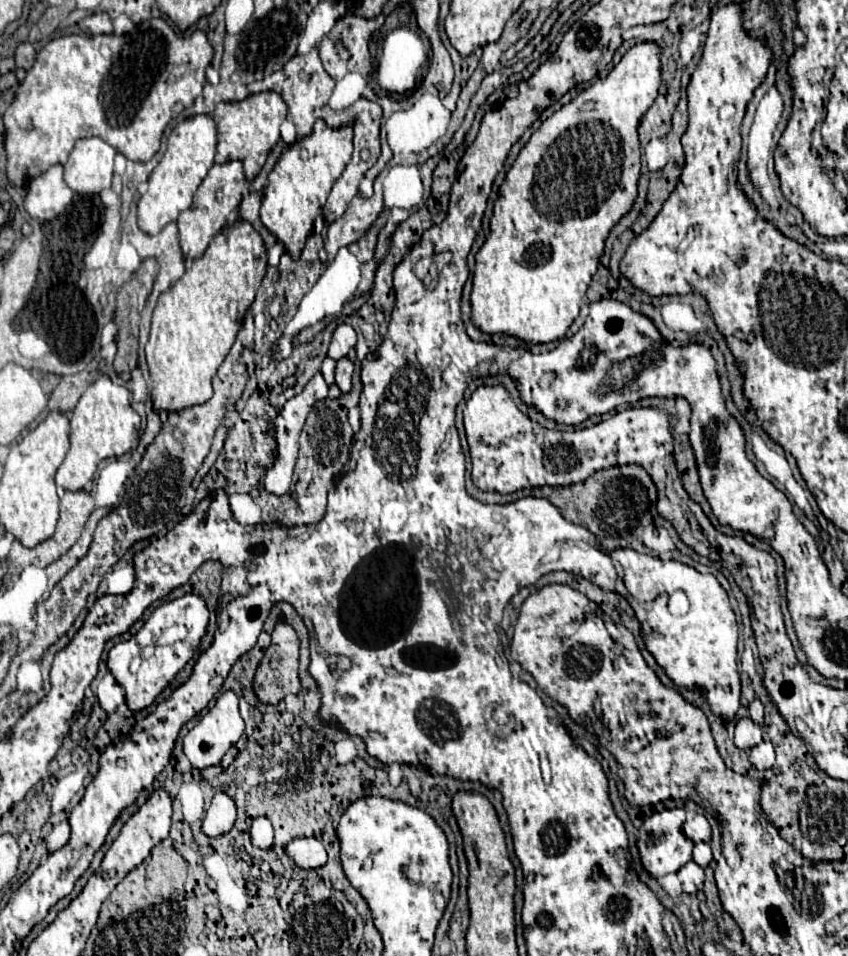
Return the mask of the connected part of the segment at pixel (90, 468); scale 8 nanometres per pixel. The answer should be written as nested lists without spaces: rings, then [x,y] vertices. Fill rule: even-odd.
[[[99,376],[79,398],[75,410],[71,412],[71,448],[57,470],[55,482],[63,490],[85,490],[101,460],[111,456],[127,454],[139,430],[139,414],[131,408],[131,394],[127,388],[113,384],[107,376]]]

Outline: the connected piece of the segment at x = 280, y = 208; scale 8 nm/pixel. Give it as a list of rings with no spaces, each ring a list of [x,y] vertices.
[[[319,120],[313,128],[313,134],[287,146],[279,162],[271,170],[261,206],[261,222],[275,236],[275,240],[285,246],[287,254],[293,260],[299,260],[305,240],[313,230],[313,222],[319,210],[325,206],[335,180],[341,176],[347,162],[351,160],[351,154],[353,154],[351,126],[333,130]]]

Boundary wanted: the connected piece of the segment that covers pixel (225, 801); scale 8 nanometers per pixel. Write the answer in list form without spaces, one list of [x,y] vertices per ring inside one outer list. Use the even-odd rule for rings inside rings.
[[[217,792],[203,818],[203,832],[211,838],[229,832],[235,824],[235,802],[225,792]]]

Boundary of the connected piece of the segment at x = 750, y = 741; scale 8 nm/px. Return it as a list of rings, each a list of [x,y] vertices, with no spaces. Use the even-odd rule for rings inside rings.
[[[749,716],[737,720],[737,726],[735,726],[735,734],[733,734],[733,742],[737,748],[749,752],[753,746],[757,746],[761,740],[763,740],[763,728],[761,724],[753,722]]]

